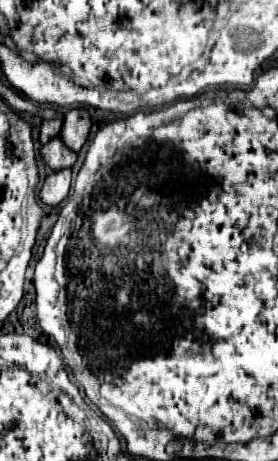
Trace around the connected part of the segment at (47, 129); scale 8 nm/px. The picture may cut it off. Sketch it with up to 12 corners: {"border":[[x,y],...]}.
{"border":[[62,114],[44,120],[40,126],[40,142],[46,144],[60,134]]}

